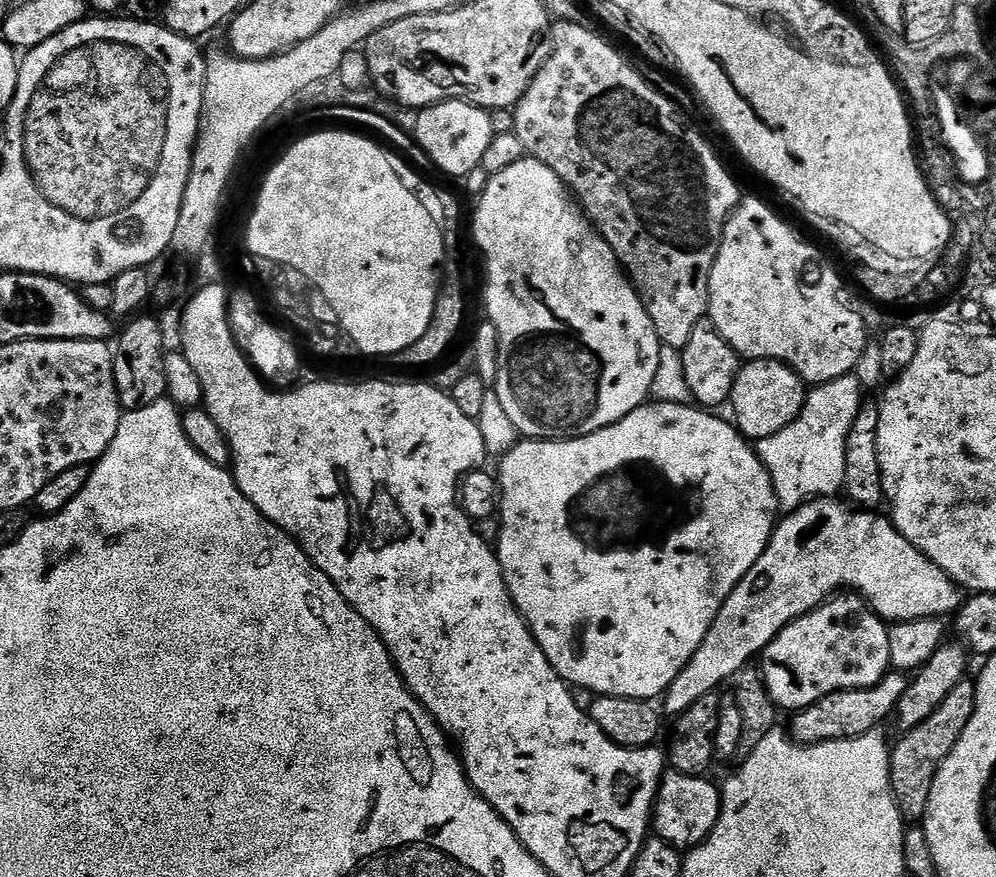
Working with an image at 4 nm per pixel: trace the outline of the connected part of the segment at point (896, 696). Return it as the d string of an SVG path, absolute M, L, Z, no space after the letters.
M899 670L889 671L875 688L855 688L826 694L814 706L804 708L791 717L790 735L797 744L821 744L835 740L853 740L867 732L877 731L887 716L891 717L900 704L902 694L906 694L909 677Z

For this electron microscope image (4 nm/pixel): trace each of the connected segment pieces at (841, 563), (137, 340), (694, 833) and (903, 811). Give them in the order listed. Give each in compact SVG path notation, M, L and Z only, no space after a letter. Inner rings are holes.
M821 498L811 500L810 503L802 505L802 507L789 511L788 516L777 523L776 529L772 531L770 542L766 546L766 550L762 554L762 558L758 558L758 562L754 562L751 570L742 578L742 582L738 582L738 586L730 594L730 598L726 598L726 602L722 606L722 610L718 614L718 618L710 626L710 630L706 634L706 638L702 642L702 646L698 646L698 650L690 658L690 662L686 662L686 666L678 674L678 678L668 687L666 693L666 701L668 700L668 712L672 718L678 718L686 710L690 710L690 706L694 706L696 702L702 698L713 695L717 691L719 684L726 685L733 679L737 672L747 669L752 659L759 657L763 653L764 647L778 635L781 630L788 624L794 623L798 618L802 618L806 613L819 608L821 604L833 599L837 594L843 593L845 590L851 590L860 599L865 600L872 607L873 612L877 612L885 622L903 622L905 620L935 620L937 618L951 617L960 611L962 603L961 589L945 574L941 568L934 566L934 562L930 562L930 558L926 558L926 554L922 554L922 550L918 550L911 544L899 530L892 525L891 519L887 515L876 516L872 510L857 510L855 507L849 506L847 503L839 504L841 501L836 498Z
M139 315L127 321L120 341L114 344L112 365L114 366L114 382L116 393L120 399L121 409L137 412L139 408L150 406L154 402L165 399L166 370L164 369L164 332L160 324L152 316Z
M675 770L665 771L656 795L652 814L654 832L661 840L681 850L691 850L702 843L714 830L720 818L721 789L703 775L691 776Z
M971 679L961 680L950 694L922 722L914 728L907 729L904 738L898 743L893 743L890 748L890 782L896 805L900 807L900 815L908 822L923 821L926 806L930 806L930 790L934 786L934 778L946 762L946 758L958 746L958 738L962 738L962 730L966 730L970 718L974 714L976 705L976 685Z

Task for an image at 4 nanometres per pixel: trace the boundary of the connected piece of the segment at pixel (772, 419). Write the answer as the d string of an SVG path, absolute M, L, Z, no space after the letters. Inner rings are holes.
M749 360L741 367L734 382L730 409L736 415L734 423L741 436L755 442L770 438L770 434L778 434L778 430L786 430L804 409L805 399L804 381L787 364L779 364L776 360Z

